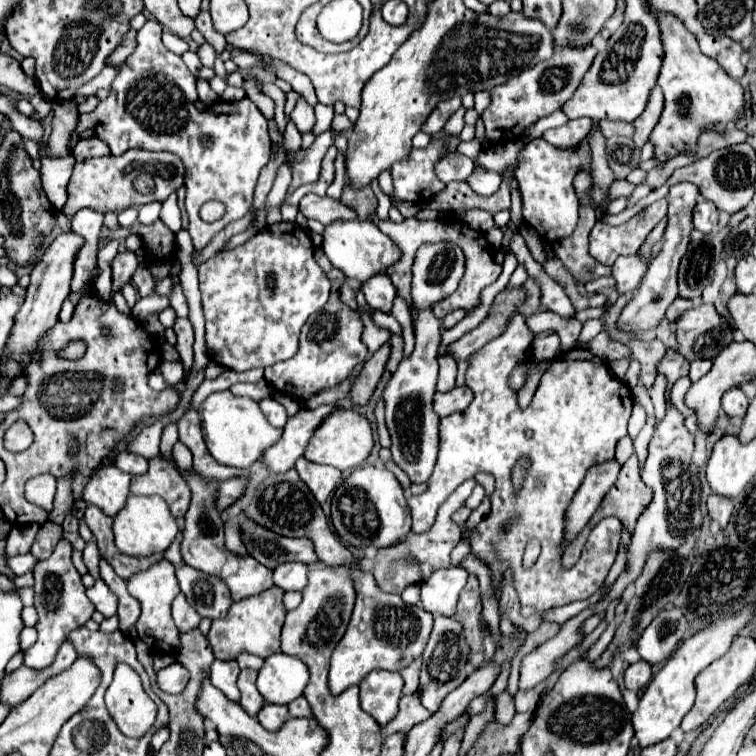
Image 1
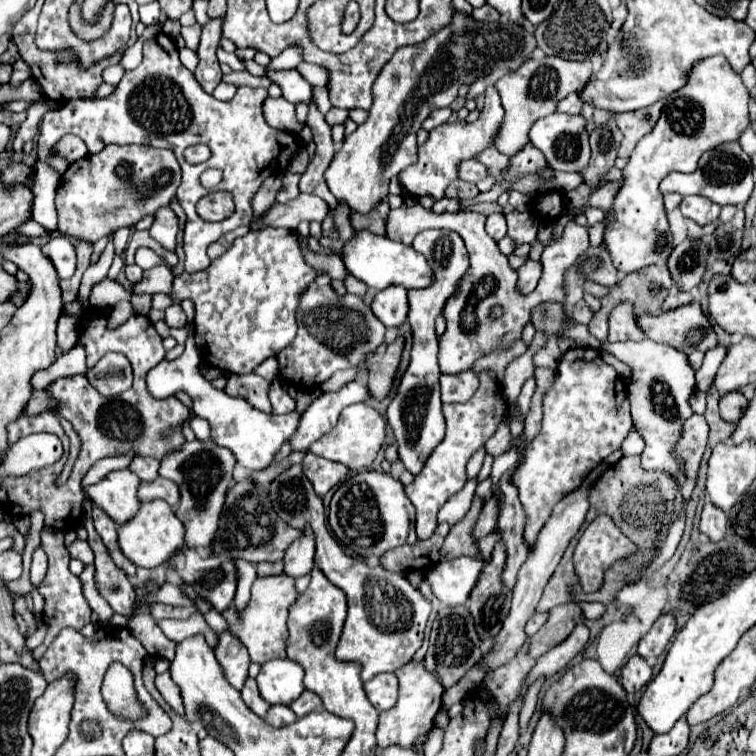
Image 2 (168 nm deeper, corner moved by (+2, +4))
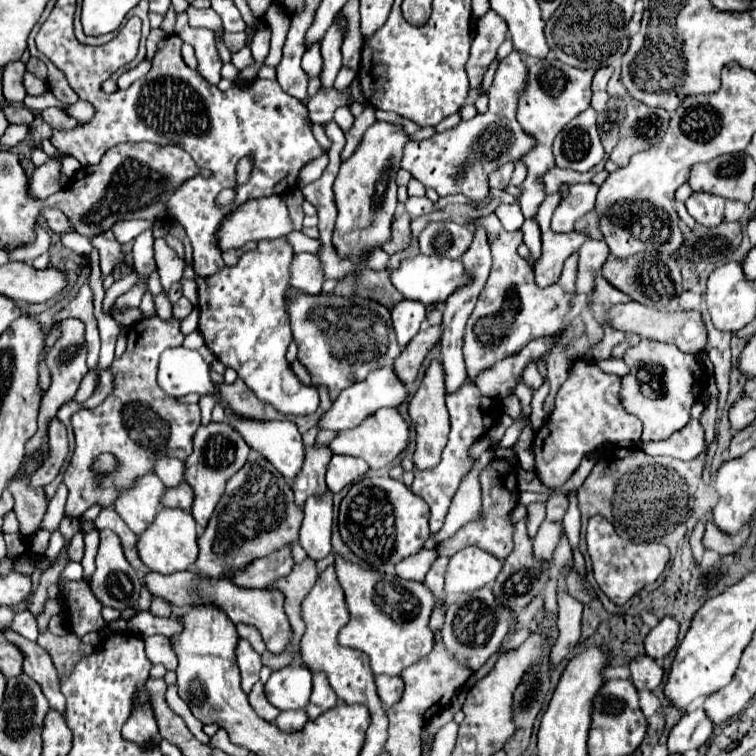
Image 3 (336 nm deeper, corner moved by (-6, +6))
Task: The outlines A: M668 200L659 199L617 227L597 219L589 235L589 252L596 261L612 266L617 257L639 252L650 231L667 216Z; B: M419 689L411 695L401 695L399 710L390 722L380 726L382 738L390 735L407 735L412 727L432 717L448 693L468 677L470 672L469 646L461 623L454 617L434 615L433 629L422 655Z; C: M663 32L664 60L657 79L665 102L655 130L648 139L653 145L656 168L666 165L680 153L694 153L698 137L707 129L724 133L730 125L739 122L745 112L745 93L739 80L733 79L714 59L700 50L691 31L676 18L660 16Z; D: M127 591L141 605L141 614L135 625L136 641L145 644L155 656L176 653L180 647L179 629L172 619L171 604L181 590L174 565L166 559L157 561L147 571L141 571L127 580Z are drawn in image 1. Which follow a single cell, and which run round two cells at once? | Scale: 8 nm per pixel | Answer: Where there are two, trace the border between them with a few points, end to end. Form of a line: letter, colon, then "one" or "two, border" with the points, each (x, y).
A: one
B: two, border (417, 692), (420, 696), (420, 702), (432, 714)
C: one
D: one

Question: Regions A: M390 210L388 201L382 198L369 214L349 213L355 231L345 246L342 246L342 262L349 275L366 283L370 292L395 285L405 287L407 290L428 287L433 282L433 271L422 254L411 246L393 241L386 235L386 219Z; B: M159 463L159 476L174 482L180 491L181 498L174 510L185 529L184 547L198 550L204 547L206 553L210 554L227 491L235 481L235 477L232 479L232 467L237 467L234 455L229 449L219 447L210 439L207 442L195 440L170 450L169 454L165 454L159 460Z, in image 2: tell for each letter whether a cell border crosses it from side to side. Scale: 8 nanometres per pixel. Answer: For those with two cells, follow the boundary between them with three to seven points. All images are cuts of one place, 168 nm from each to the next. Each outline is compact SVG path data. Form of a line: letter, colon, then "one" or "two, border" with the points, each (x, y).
A: two, border (355, 230), (365, 228), (377, 234), (385, 234)
B: one

